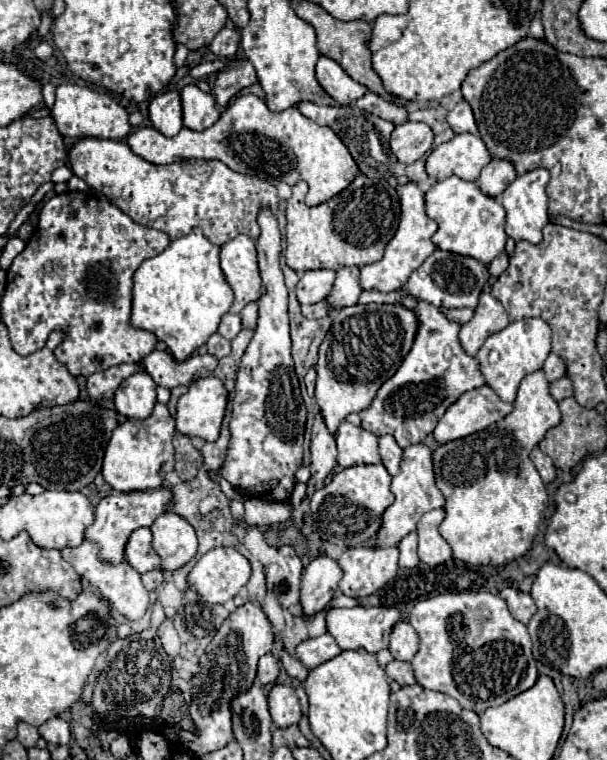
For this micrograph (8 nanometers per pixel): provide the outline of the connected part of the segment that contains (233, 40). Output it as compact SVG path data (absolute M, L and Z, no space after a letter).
M222 28L216 38L212 40L212 54L220 56L220 58L234 58L236 50L240 44L240 34L236 28Z

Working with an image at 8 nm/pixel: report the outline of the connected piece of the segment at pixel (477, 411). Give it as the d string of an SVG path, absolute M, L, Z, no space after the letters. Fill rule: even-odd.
M490 386L474 388L446 410L434 430L434 438L438 444L446 444L470 436L506 418L510 410L514 410L514 406L502 402Z

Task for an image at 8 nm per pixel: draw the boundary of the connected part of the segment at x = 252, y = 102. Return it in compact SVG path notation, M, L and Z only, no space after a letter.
M252 94L236 98L222 112L220 120L202 132L182 128L176 136L168 138L158 130L144 126L130 134L126 144L134 154L152 164L172 164L188 158L204 158L220 160L234 172L256 176L270 184L286 182L294 186L298 180L304 180L310 186L306 196L308 206L318 206L330 200L360 174L348 148L334 134L334 130L330 130L330 126L320 126L318 122L302 116L296 108L272 112L264 100Z

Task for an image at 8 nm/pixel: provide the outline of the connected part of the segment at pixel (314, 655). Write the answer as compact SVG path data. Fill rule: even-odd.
M328 632L296 646L296 658L308 668L316 668L316 666L332 660L340 652L342 652L342 648L334 642L334 638Z

